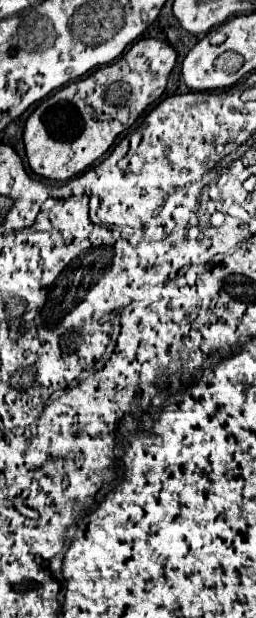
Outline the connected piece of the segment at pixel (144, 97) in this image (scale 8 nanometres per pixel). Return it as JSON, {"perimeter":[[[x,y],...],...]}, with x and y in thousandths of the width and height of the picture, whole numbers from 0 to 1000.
{"perimeter":[[[551,63],[527,73],[512,73],[512,79],[449,102],[371,112],[355,121],[254,138],[215,154],[160,163],[152,173],[113,186],[98,199],[98,215],[90,215],[90,231],[98,231],[113,270],[129,273],[129,280],[176,290],[246,296],[324,280],[340,270],[355,270],[355,264],[402,254],[410,244],[441,235],[449,222],[496,212],[504,206],[520,206],[520,199],[559,186],[559,180],[590,173],[637,154],[660,118],[676,115],[684,95],[691,95],[691,86],[676,83],[660,70],[621,63]]]}

